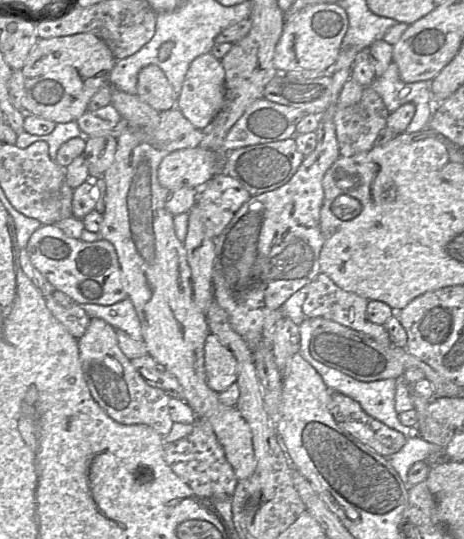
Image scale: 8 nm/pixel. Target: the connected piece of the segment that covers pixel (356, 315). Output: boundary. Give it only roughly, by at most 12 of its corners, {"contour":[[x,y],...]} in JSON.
{"contour":[[325,273],[307,285],[302,312],[391,344],[383,325],[366,317],[368,299]]}

